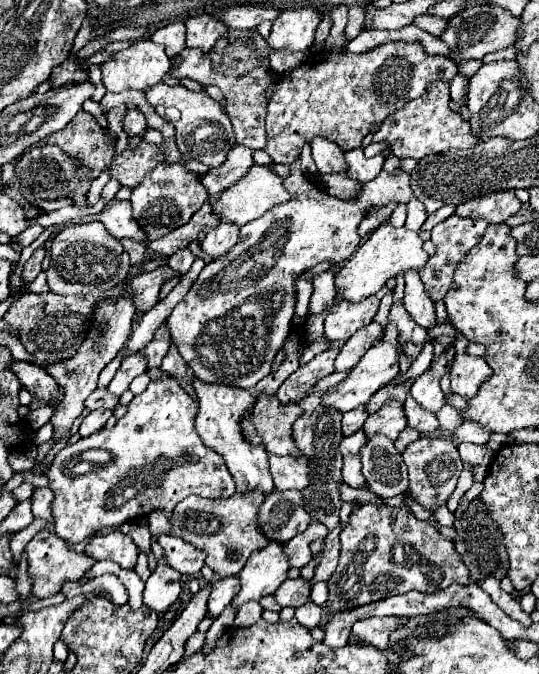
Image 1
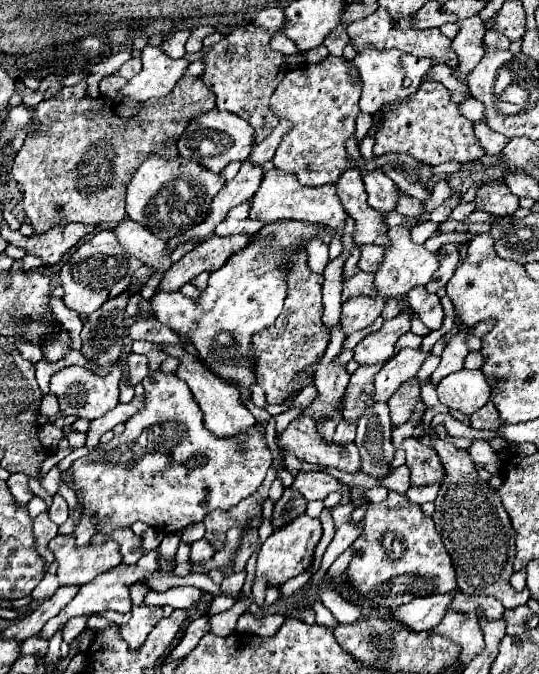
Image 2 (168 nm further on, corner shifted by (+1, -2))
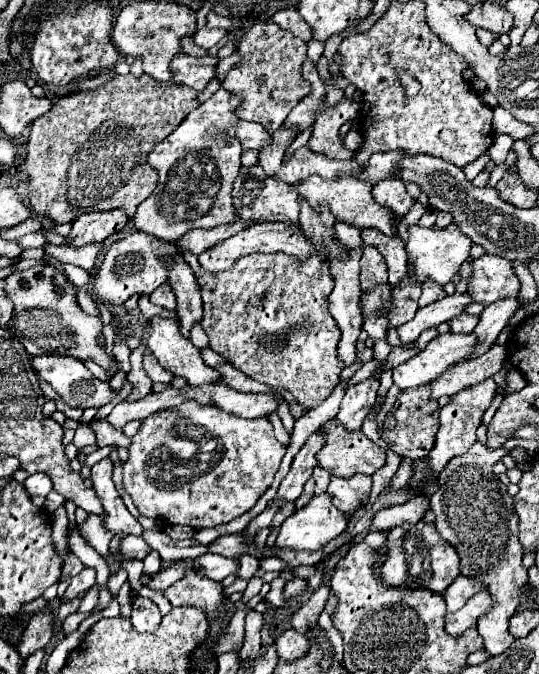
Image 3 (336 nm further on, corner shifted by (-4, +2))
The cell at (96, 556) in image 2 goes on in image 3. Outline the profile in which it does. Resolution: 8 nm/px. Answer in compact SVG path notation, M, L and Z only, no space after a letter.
M124 536L120 540L120 550L118 552L110 550L110 556L122 564L122 560L130 560L130 558L142 560L148 552L150 552L150 546L144 542L142 536Z

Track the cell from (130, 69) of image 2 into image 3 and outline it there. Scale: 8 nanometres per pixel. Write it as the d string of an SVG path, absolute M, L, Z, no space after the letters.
M118 74L100 88L58 98L46 114L32 122L28 136L24 166L30 178L32 210L56 224L72 222L86 212L116 208L132 218L138 204L156 186L156 172L148 166L146 154L218 88L218 78L212 78L202 92L196 92L158 82L148 74L140 78Z

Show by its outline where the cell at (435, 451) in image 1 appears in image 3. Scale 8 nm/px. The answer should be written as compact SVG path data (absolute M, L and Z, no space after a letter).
M428 384L426 386L416 386L416 388L410 388L410 390L402 390L396 398L396 426L388 432L382 434L382 438L394 446L394 450L402 456L402 458L424 458L428 456L428 452L432 450L434 446L434 436L436 436L436 430L440 426L438 422L438 402L430 398L430 392L428 392Z

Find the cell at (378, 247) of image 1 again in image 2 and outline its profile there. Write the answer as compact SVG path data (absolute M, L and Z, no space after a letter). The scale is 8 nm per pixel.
M393 226L387 232L391 246L385 248L385 260L381 262L379 270L375 272L375 288L379 292L379 296L383 298L391 298L391 296L403 296L407 294L411 288L415 286L425 286L431 276L435 274L435 270L439 268L439 252L429 252L423 244L415 244L411 240L411 232L407 226Z

